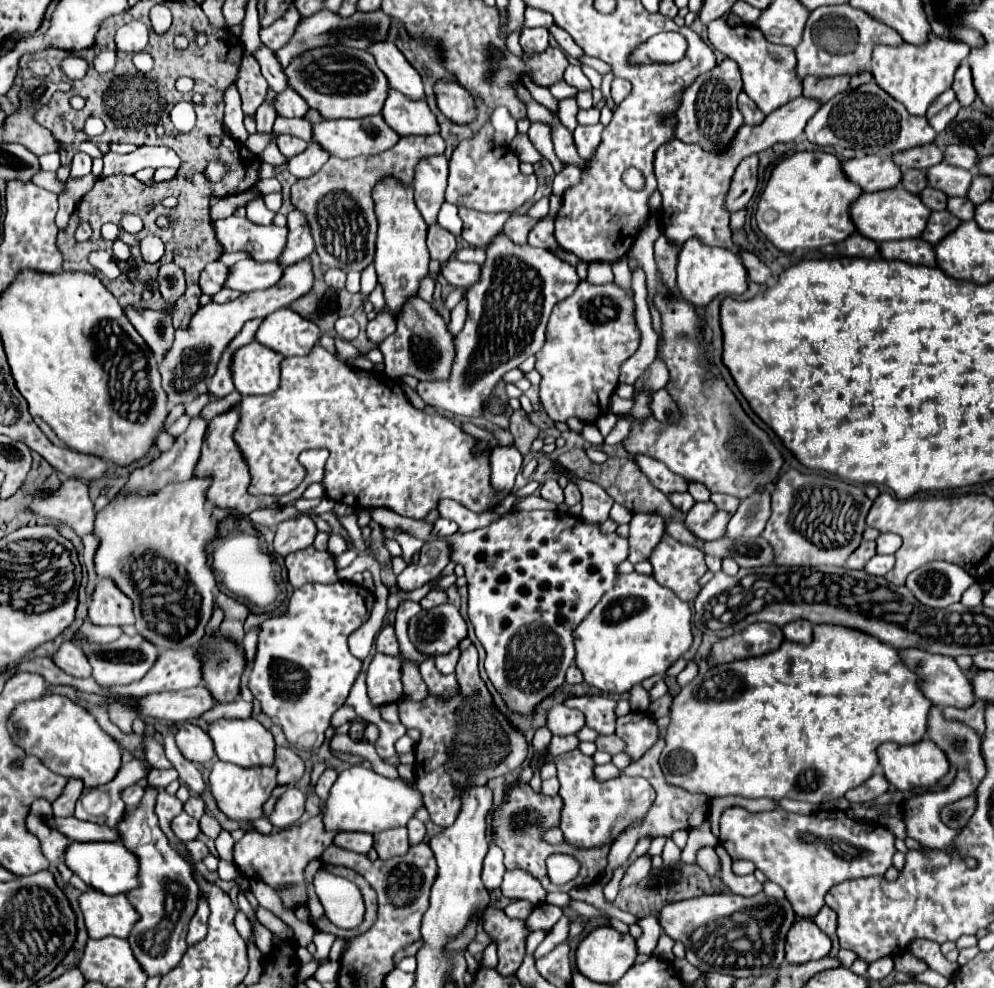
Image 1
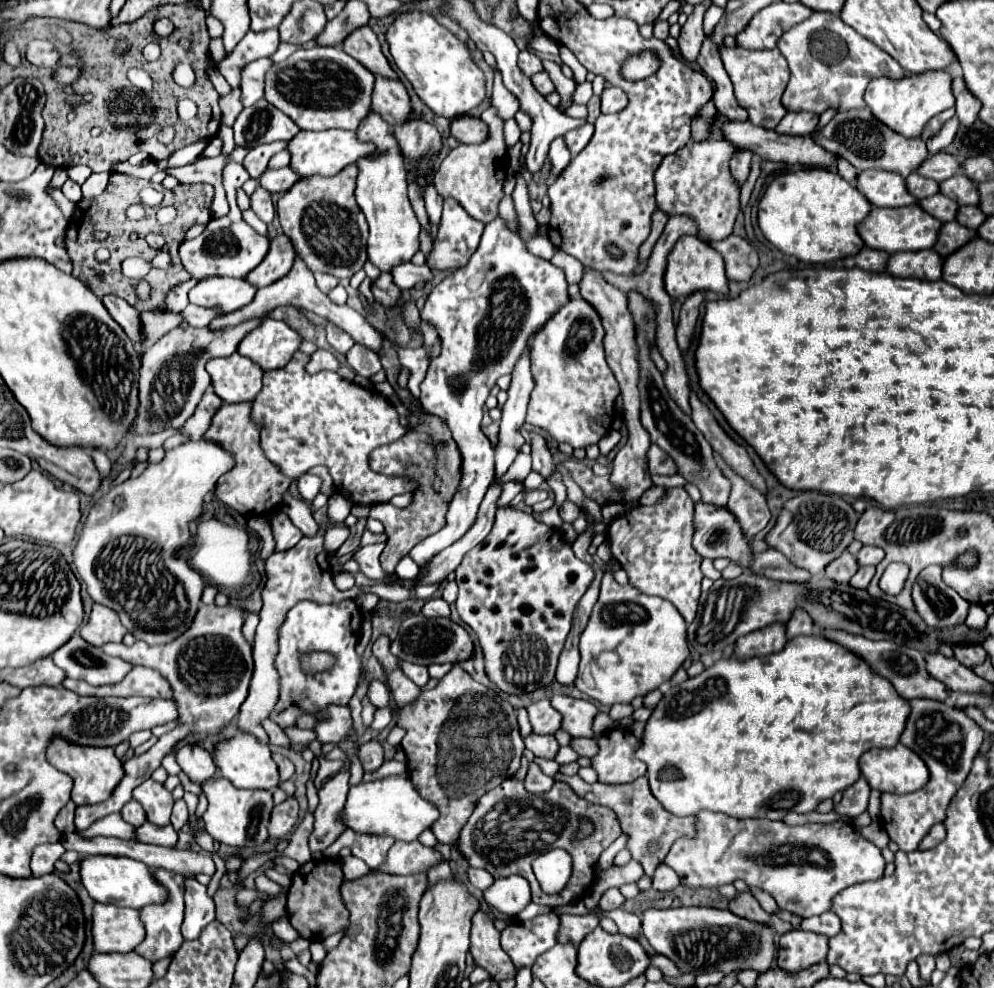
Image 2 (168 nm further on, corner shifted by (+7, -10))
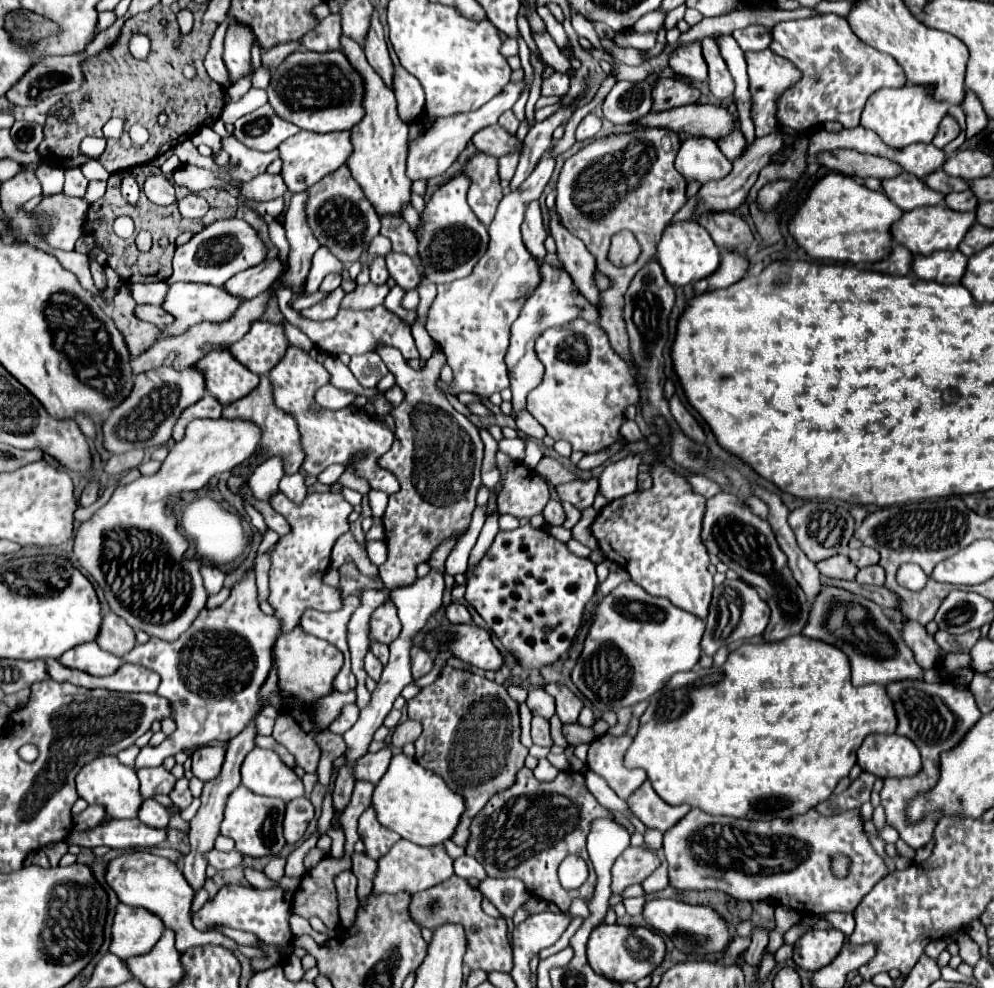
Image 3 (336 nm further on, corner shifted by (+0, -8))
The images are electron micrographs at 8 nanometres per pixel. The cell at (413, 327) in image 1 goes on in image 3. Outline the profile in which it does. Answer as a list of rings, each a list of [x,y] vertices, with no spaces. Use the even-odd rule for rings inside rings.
[[[375,257],[369,265],[369,275],[371,275],[371,283],[377,283],[377,285],[383,285],[389,277],[387,269],[385,269],[385,259],[383,257]]]

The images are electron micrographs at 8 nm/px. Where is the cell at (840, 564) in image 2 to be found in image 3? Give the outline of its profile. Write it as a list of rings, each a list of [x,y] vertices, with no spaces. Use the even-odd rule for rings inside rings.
[[[833,555],[829,559],[823,559],[821,563],[817,563],[817,569],[821,571],[823,577],[847,579],[847,581],[853,581],[859,571],[845,555]]]

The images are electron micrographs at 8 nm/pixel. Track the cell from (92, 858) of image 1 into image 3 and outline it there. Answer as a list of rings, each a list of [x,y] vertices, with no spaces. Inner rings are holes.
[[[125,853],[107,865],[105,879],[115,889],[121,903],[133,907],[145,907],[157,913],[163,919],[163,923],[175,931],[175,943],[181,953],[189,947],[211,943],[211,945],[221,945],[231,952],[238,951],[250,959],[265,957],[265,953],[260,949],[239,945],[223,933],[197,931],[191,923],[191,903],[195,899],[195,891],[183,877],[183,871],[165,857],[157,857],[151,853]]]

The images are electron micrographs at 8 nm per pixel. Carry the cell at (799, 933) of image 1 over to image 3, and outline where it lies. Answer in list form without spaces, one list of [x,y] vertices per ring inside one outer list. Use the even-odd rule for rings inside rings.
[[[813,929],[795,943],[793,961],[803,969],[819,971],[839,955],[843,941],[845,935],[837,929]]]

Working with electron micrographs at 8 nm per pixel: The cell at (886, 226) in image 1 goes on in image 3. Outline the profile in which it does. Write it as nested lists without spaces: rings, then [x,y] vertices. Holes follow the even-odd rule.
[[[939,203],[939,205],[933,205],[933,207],[921,207],[921,209],[907,211],[899,221],[893,223],[891,233],[893,233],[895,243],[907,247],[913,255],[931,255],[935,251],[957,249],[961,239],[965,237],[965,233],[975,225],[975,221],[977,221],[975,211],[957,213],[949,207],[945,207],[945,203]]]

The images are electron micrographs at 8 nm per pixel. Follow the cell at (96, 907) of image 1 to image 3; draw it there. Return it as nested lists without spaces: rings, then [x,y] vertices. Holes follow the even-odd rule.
[[[119,903],[113,921],[113,941],[109,951],[121,959],[145,955],[155,947],[163,931],[165,925],[155,913]]]

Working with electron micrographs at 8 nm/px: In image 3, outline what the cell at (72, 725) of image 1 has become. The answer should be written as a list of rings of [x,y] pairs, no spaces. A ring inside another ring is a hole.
[[[109,755],[109,757],[101,757],[95,759],[93,763],[89,763],[87,767],[81,769],[81,773],[77,775],[77,793],[79,797],[83,797],[89,805],[103,805],[105,813],[111,819],[135,819],[137,811],[143,803],[141,793],[139,793],[139,779],[135,775],[135,769],[125,767],[117,761],[117,757]]]

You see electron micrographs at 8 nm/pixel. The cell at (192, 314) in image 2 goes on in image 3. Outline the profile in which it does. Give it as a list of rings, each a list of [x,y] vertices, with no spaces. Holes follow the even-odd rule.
[[[137,305],[135,307],[135,317],[153,323],[153,325],[167,325],[173,323],[173,317],[169,313],[165,313],[163,307],[155,307],[155,305]]]

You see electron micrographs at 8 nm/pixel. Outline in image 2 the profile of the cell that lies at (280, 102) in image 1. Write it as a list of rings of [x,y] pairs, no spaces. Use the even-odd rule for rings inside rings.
[[[266,99],[258,101],[258,105],[246,107],[236,123],[234,123],[234,139],[236,145],[262,145],[272,141],[290,141],[300,129],[286,113],[274,109]]]

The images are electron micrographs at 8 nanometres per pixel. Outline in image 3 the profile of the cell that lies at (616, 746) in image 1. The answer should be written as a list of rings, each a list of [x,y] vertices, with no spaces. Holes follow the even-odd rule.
[[[569,723],[569,725],[563,725],[563,735],[565,735],[567,743],[571,743],[571,745],[591,743],[591,741],[593,741],[593,731],[591,731],[589,727],[579,725],[579,723]]]

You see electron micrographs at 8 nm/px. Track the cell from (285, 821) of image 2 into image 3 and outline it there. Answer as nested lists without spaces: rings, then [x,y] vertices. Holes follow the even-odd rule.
[[[307,797],[293,799],[293,801],[287,803],[283,833],[285,833],[285,839],[287,839],[289,845],[295,845],[303,837],[303,833],[305,833],[309,821],[313,819],[313,815],[315,815],[315,809],[313,809],[313,805]]]

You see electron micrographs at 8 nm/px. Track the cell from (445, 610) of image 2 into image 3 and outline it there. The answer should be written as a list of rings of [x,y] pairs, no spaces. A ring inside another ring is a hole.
[[[451,603],[445,613],[451,623],[471,623],[471,613],[463,603]]]

